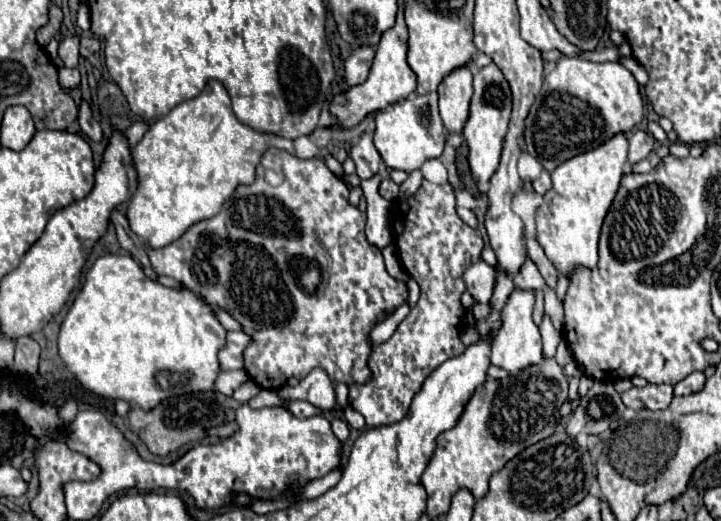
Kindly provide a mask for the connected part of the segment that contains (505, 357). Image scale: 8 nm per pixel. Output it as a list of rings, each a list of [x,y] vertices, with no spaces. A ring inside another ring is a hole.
[[[524,290],[512,292],[502,312],[502,328],[494,332],[494,340],[492,340],[492,364],[494,366],[500,366],[508,372],[518,372],[542,360],[542,340],[540,340],[538,326],[532,320],[532,308],[534,308],[534,292],[524,292]]]

